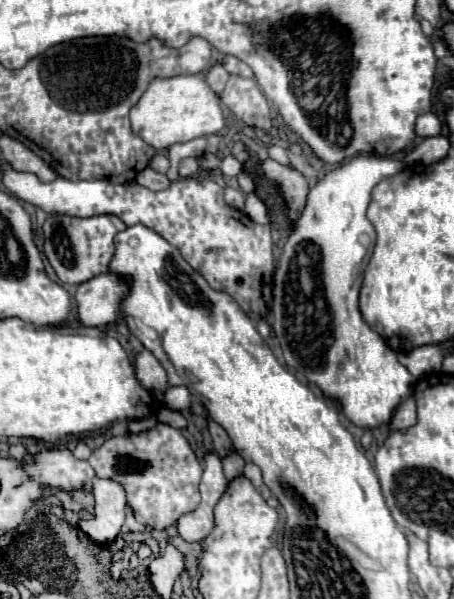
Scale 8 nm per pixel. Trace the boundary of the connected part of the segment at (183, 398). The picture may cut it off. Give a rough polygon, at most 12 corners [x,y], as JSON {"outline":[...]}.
{"outline":[[184,386],[169,387],[166,407],[182,411],[190,407],[191,393]]}

